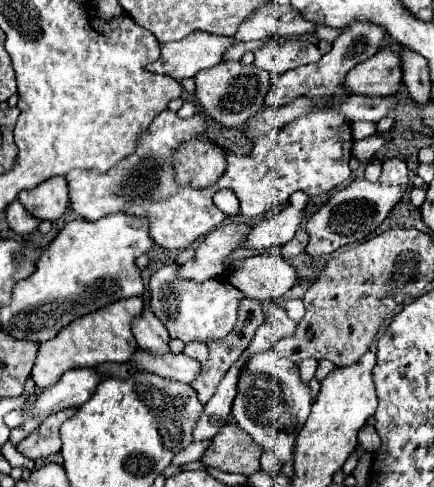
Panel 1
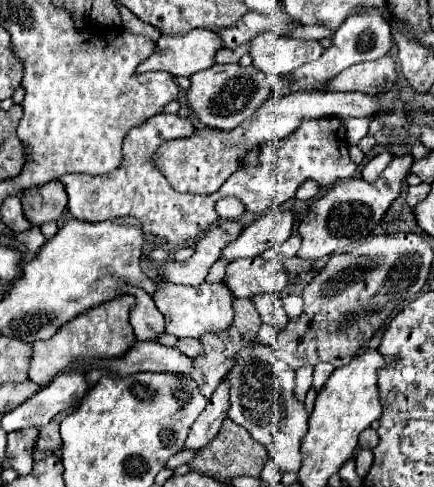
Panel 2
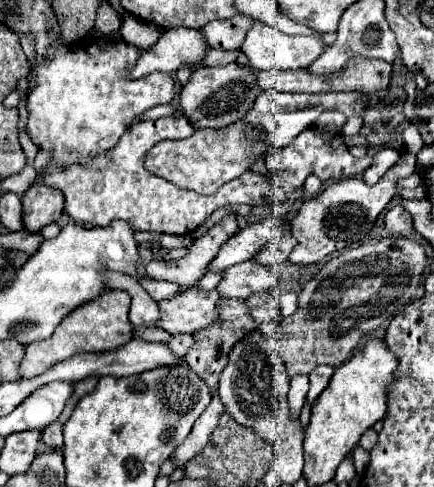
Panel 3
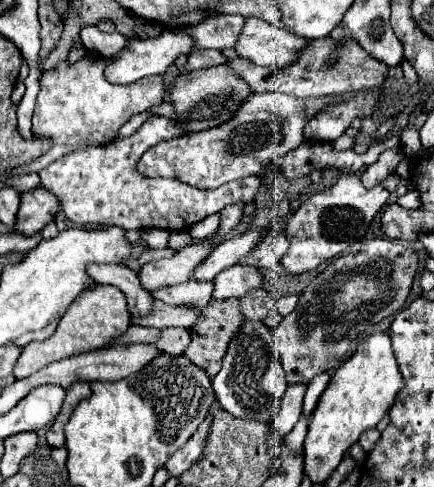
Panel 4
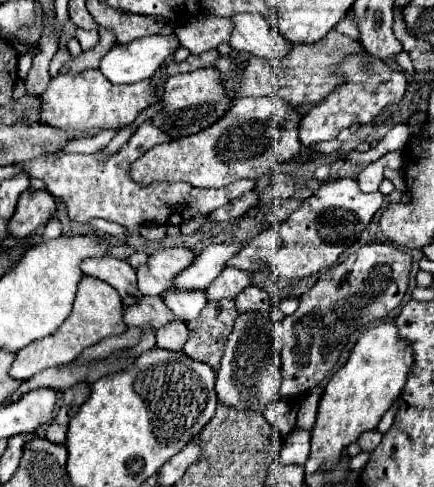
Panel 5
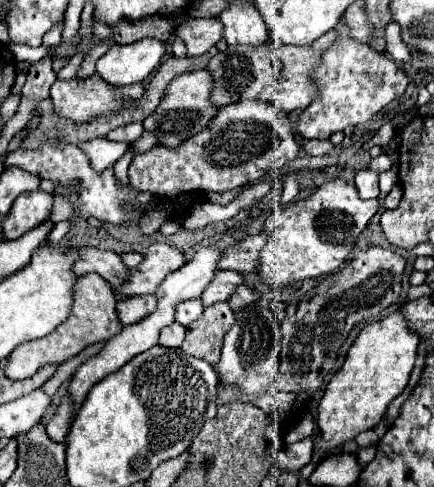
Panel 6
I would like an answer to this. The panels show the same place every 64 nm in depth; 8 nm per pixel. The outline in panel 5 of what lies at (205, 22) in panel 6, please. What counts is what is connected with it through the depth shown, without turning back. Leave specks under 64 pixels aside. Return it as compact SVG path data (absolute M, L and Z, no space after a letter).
M194 16L192 20L178 24L174 34L180 44L186 46L192 54L202 54L216 48L220 42L228 42L232 22L218 16Z

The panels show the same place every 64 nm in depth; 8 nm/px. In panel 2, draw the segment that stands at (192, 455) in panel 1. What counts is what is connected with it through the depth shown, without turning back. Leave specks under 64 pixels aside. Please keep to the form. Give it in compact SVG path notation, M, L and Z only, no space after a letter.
M182 450L182 452L174 454L174 456L168 460L166 468L170 468L170 470L176 470L180 464L186 464L186 462L190 460L190 456L192 456L192 454L196 454L196 452L192 452L192 450Z

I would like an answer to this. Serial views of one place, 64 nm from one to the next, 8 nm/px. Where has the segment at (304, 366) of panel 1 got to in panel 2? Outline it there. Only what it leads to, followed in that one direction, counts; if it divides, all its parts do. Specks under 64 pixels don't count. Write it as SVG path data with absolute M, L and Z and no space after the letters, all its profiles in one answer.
M300 368L296 372L296 396L298 400L306 398L306 392L312 386L312 368Z

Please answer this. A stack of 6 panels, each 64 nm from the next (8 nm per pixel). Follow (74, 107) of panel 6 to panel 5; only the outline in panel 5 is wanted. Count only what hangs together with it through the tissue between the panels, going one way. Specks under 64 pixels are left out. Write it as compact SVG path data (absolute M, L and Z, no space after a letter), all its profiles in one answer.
M86 70L82 74L58 74L50 80L48 90L42 94L42 122L48 122L50 126L66 128L72 136L78 136L82 132L98 134L106 128L120 128L126 124L132 124L138 112L142 112L148 104L156 102L156 92L150 86L150 80L118 86L110 84L100 70Z

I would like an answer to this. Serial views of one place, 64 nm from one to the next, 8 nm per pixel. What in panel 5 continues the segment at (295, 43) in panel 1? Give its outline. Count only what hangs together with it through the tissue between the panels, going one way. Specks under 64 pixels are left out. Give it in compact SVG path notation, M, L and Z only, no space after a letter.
M232 14L230 20L234 28L228 44L236 50L256 56L284 56L292 46L260 14Z

